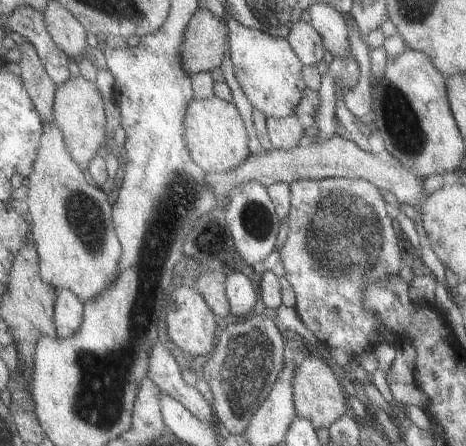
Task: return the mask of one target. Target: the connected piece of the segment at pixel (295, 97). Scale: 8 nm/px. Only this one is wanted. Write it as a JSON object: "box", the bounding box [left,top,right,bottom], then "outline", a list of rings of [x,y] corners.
{"box":[226,19,307,118],"outline":[[[226,19],[228,26],[228,55],[233,63],[233,72],[244,91],[248,101],[254,108],[258,109],[267,118],[285,118],[295,113],[296,106],[300,103],[303,93],[307,88],[302,79],[302,68],[305,66],[297,53],[292,49],[286,38],[271,36],[270,34],[258,31],[256,28],[247,28],[235,19]]]}

